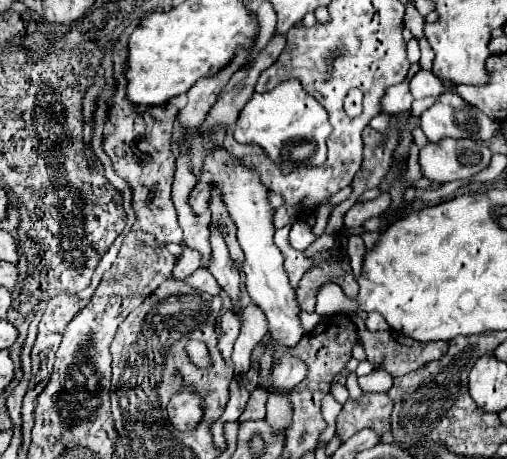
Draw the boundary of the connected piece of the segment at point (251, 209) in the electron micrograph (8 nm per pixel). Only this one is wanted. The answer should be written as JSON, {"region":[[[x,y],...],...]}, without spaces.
{"region":[[[218,149],[210,157],[206,157],[204,171],[210,173],[216,185],[220,185],[224,203],[238,227],[238,243],[244,251],[246,289],[252,301],[264,311],[272,341],[286,347],[296,347],[300,339],[306,335],[306,331],[300,325],[300,305],[296,301],[296,291],[292,289],[288,275],[284,271],[284,257],[280,249],[274,245],[274,225],[272,225],[274,209],[268,205],[266,187],[258,183],[258,173],[242,169],[240,159],[232,159],[226,153],[226,149]]]}

